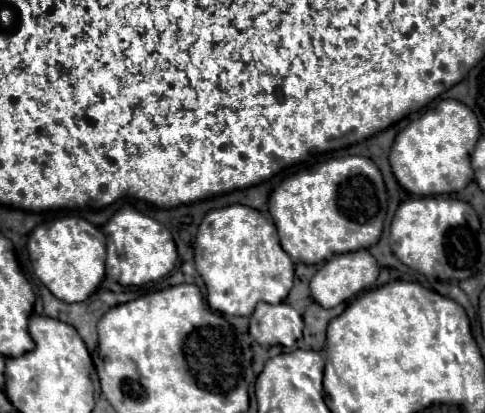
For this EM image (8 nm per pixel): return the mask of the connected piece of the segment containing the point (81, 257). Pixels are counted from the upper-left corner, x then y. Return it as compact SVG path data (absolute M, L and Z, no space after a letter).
M65 216L37 226L27 242L35 276L63 302L83 302L105 276L105 236L83 218Z

